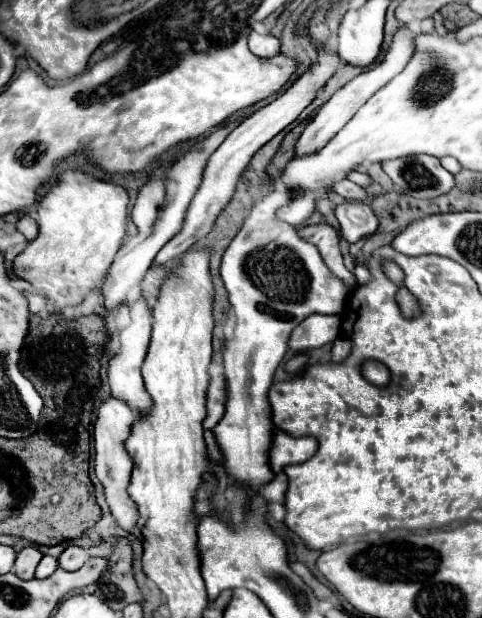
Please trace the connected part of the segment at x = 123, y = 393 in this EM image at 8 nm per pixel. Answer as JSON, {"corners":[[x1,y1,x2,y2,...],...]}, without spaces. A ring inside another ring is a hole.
{"corners":[[145,299,131,301,129,307,131,307,131,323,119,335,121,351,119,351,119,355,115,355,109,361,109,385,111,385,113,397,125,401,139,417,145,417,151,411,151,407,153,407,153,399,151,399,151,395,145,389,145,383,143,383,143,377,141,377,141,363,143,363,145,355,147,355,153,317,151,317,151,311,149,311]]}

